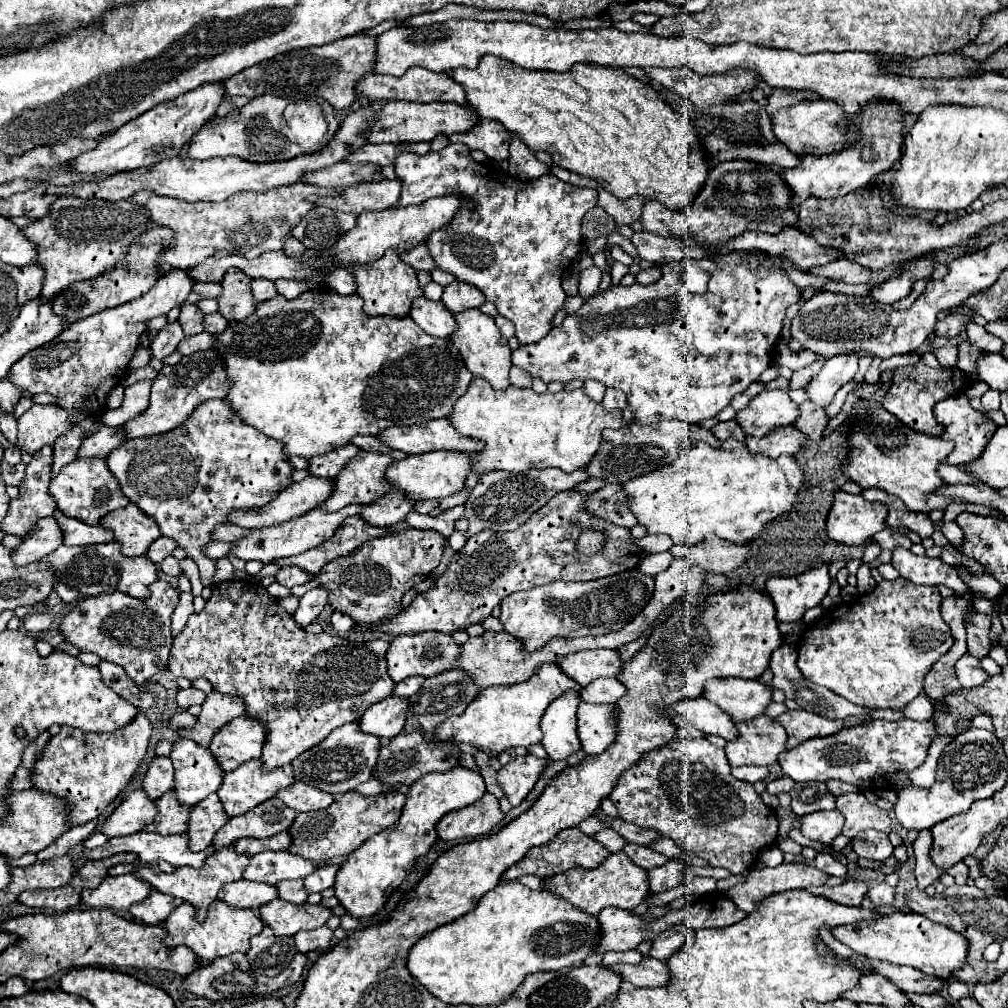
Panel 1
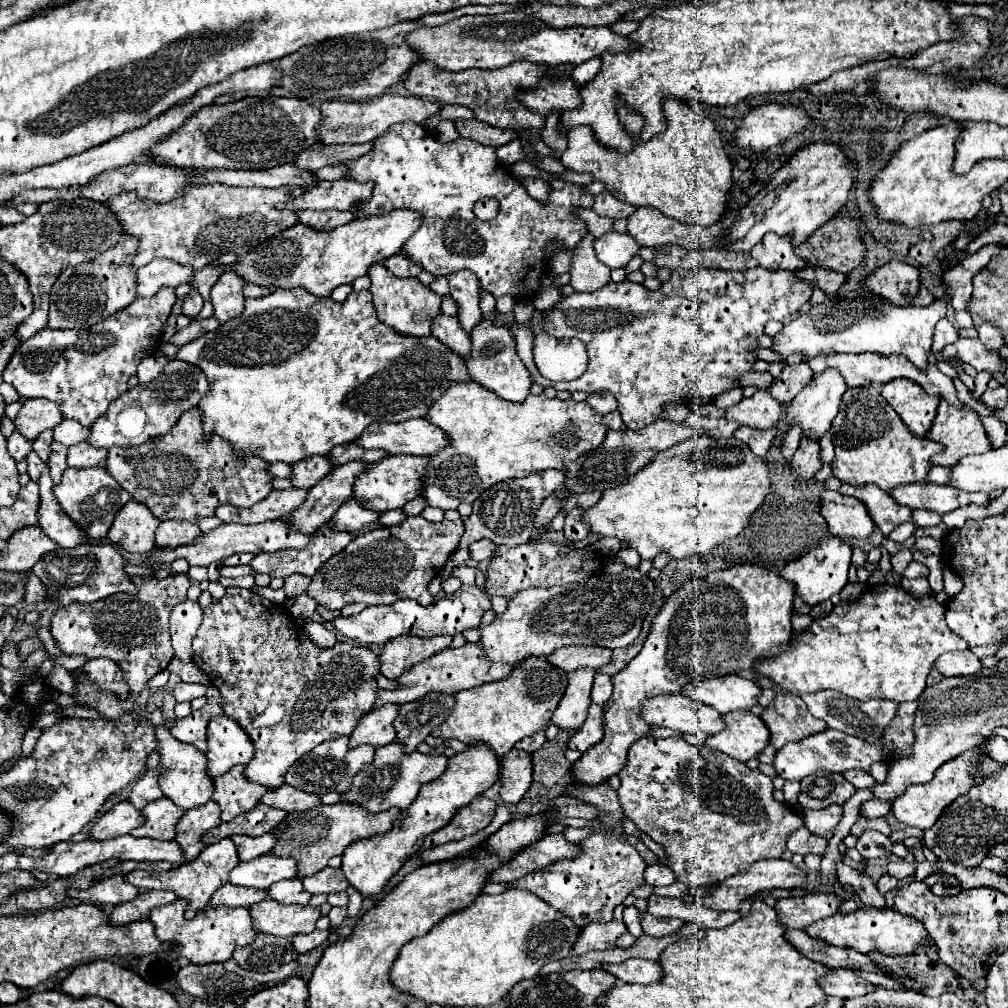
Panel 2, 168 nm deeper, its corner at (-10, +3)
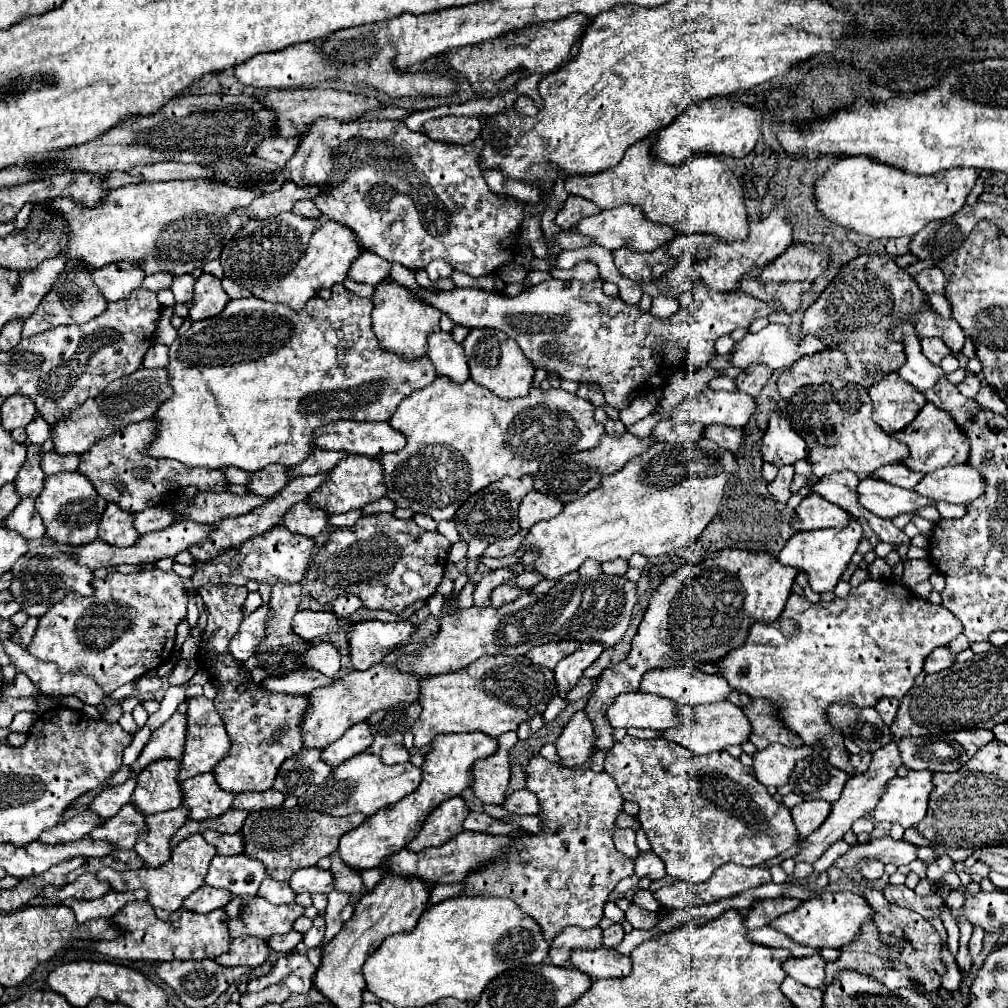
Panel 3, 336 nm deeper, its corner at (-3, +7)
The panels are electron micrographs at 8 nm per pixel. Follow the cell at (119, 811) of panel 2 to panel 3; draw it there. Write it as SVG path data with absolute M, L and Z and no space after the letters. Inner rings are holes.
M81 812L77 814L73 820L61 822L57 824L57 828L51 828L49 832L45 832L45 836L41 836L41 842L45 844L65 844L65 842L75 842L81 838L87 838L91 834L91 830L99 828L105 822L105 818L97 816L95 812Z

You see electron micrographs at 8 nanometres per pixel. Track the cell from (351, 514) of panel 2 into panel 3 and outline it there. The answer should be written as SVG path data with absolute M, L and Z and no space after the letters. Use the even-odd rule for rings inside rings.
M297 504L297 508L293 508L293 512L289 512L289 516L285 516L285 520L281 520L283 526L287 526L291 532L301 532L303 536L319 536L329 528L329 512L323 510L321 506L315 504Z

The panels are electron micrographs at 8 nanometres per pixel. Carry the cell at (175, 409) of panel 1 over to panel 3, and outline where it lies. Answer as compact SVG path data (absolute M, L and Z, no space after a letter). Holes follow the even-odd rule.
M139 368L131 376L123 376L109 384L101 396L87 400L81 408L73 410L71 416L61 420L61 424L53 426L55 432L55 450L61 454L83 454L99 440L123 430L129 424L143 422L153 418L163 402L173 396L173 388L169 386L169 372L165 368Z

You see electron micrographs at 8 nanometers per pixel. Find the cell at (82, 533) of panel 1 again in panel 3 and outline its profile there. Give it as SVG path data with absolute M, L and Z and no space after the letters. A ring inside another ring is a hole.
M33 496L21 498L19 506L13 510L13 516L9 516L9 520L5 520L5 526L13 528L15 532L19 532L21 536L25 536L29 540L43 540L47 534L41 516L35 510Z

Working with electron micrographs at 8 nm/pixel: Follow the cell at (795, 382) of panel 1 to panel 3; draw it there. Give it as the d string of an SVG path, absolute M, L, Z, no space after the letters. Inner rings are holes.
M753 364L745 368L745 372L737 378L737 386L739 390L751 396L759 396L759 392L763 390L763 386L769 382L771 376L773 376L773 368L767 368L765 364Z

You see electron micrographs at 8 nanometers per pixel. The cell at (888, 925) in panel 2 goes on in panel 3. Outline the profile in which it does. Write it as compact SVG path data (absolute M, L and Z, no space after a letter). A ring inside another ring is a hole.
M827 892L825 896L807 900L801 908L797 908L797 912L789 912L789 916L781 916L781 920L775 920L771 926L785 932L789 938L805 946L843 948L859 938L863 924L867 924L867 920L873 914L875 910L869 906L869 902L863 900L863 896L851 892L835 892L835 894Z

